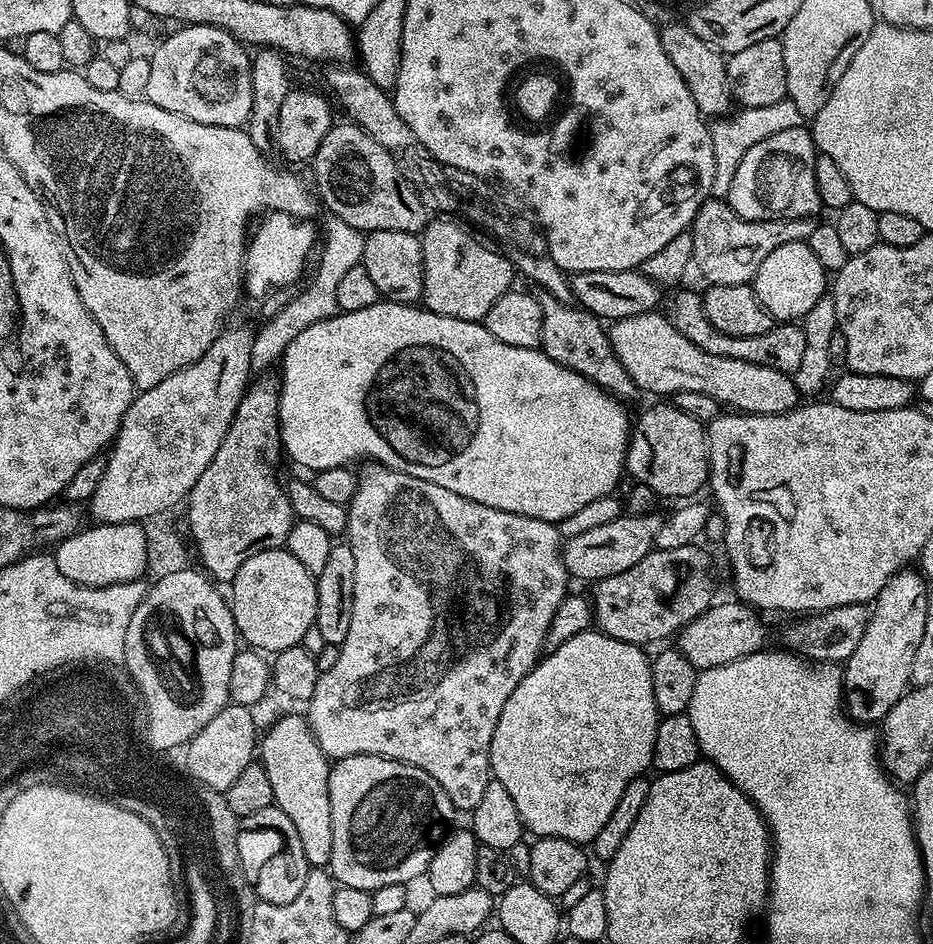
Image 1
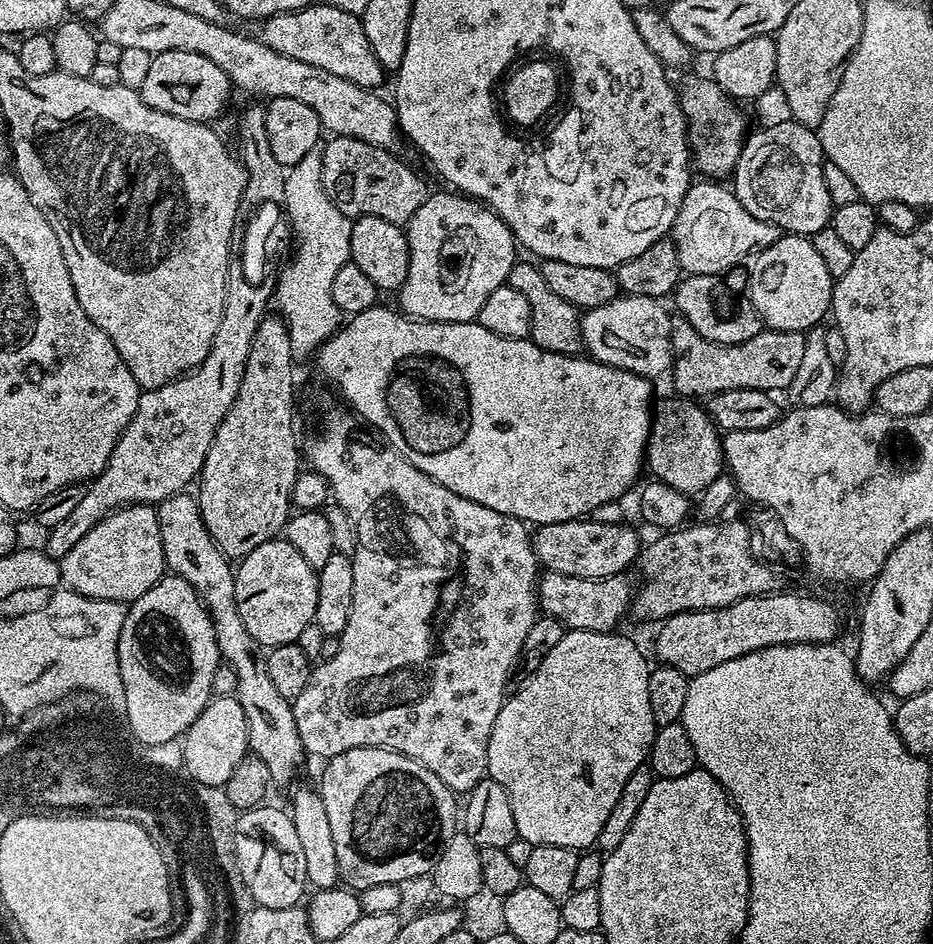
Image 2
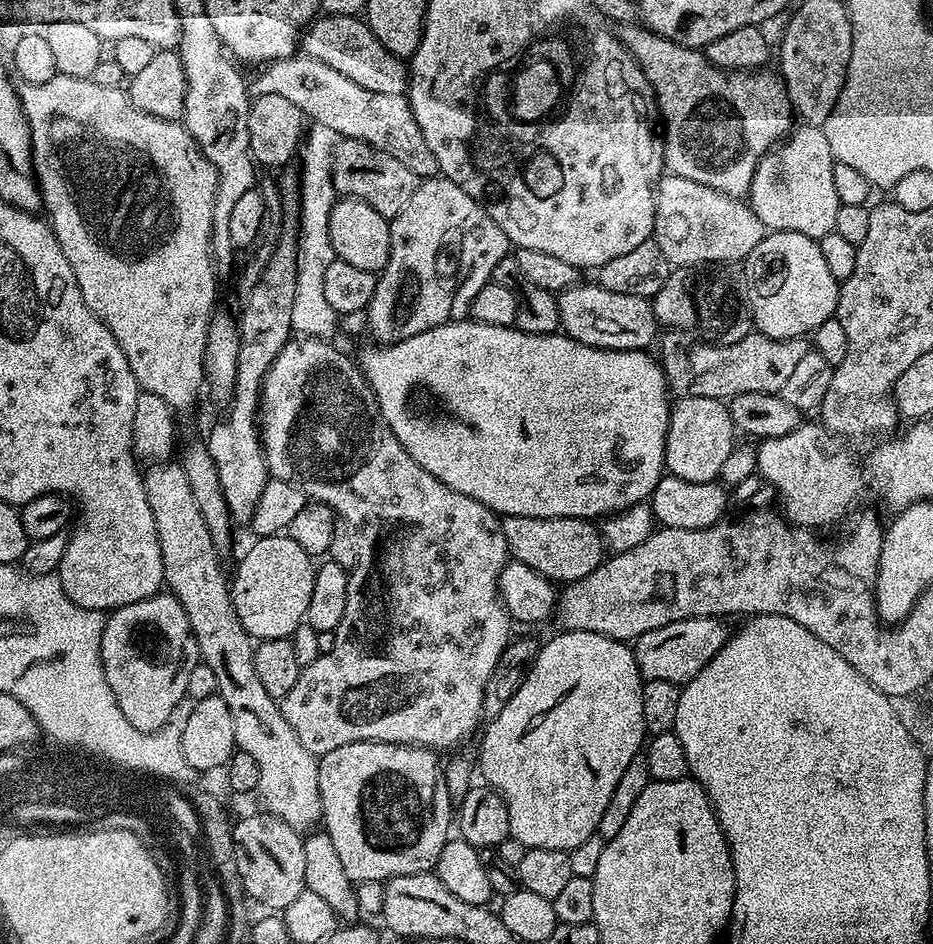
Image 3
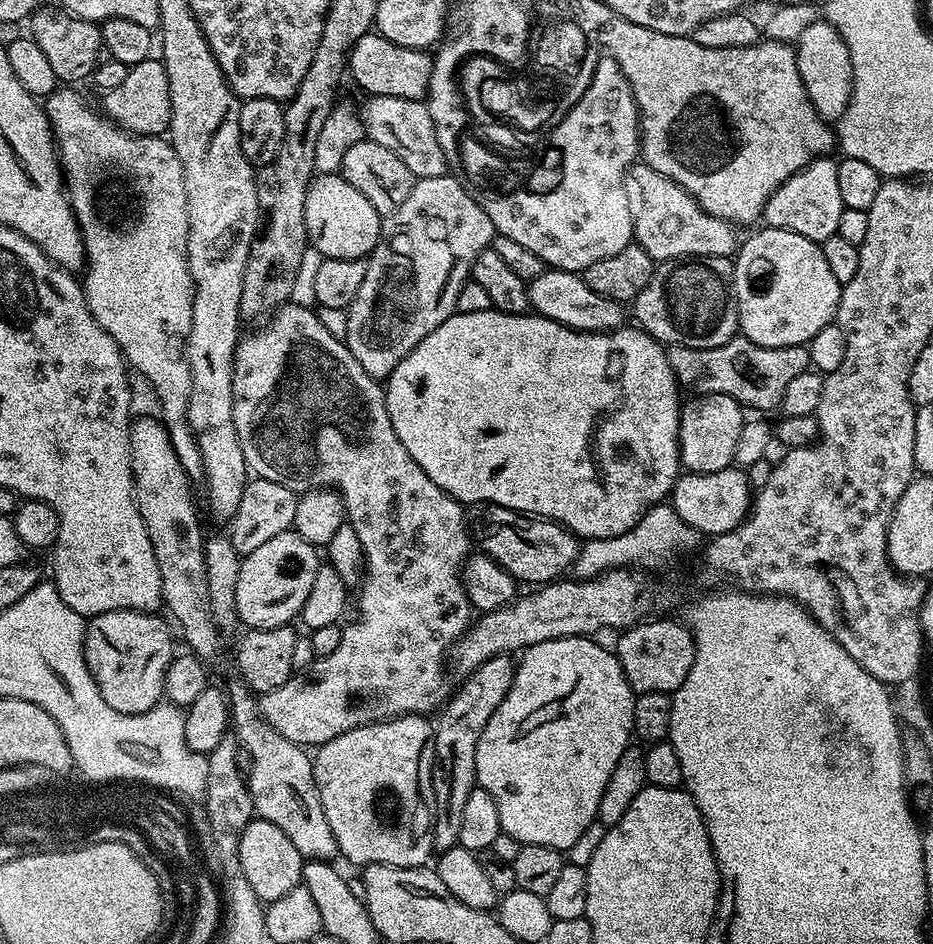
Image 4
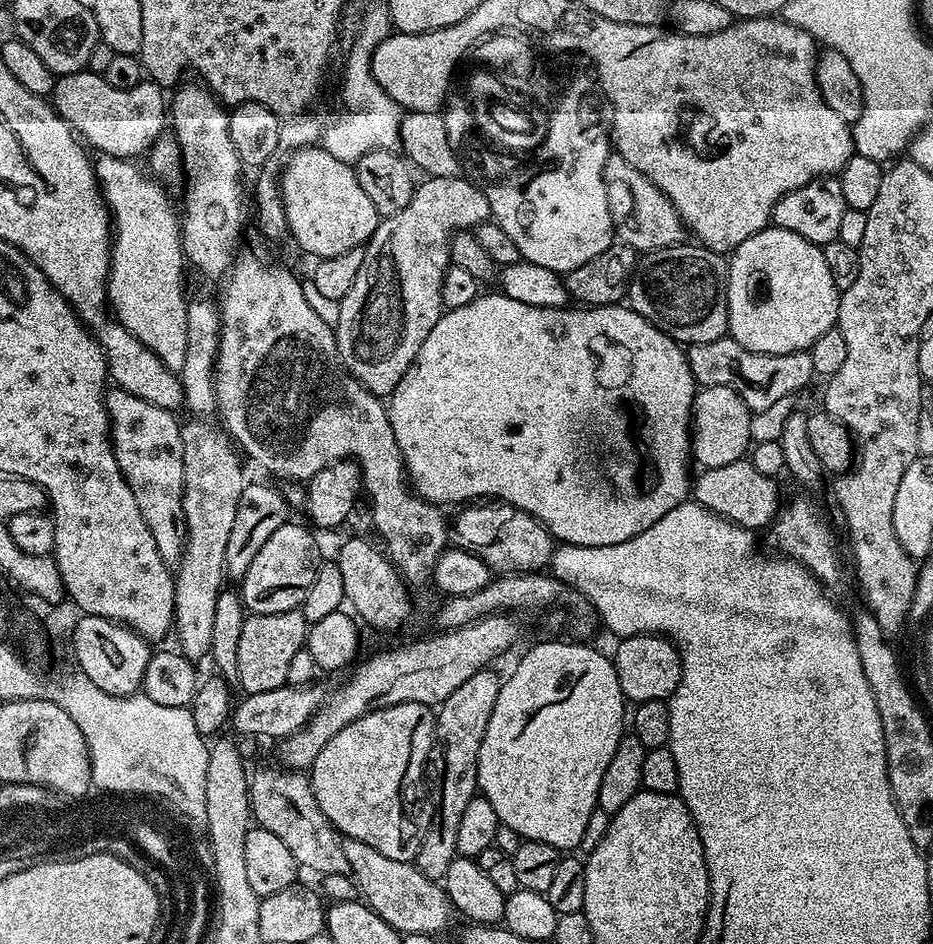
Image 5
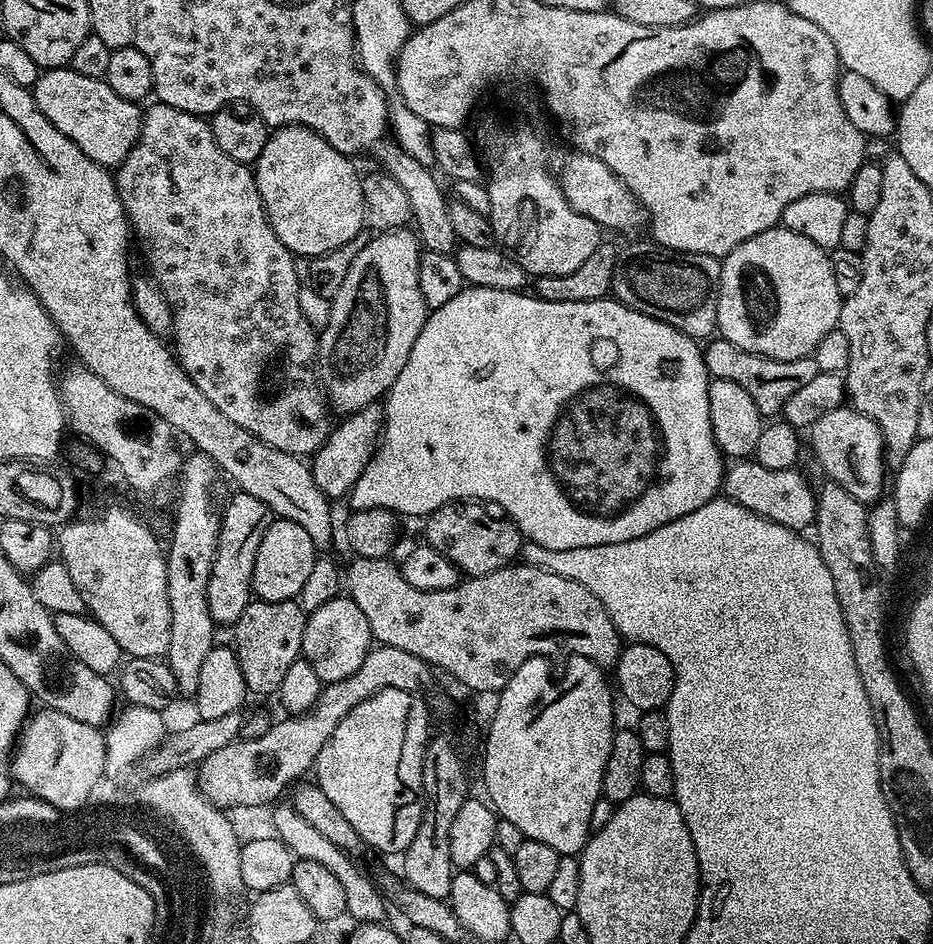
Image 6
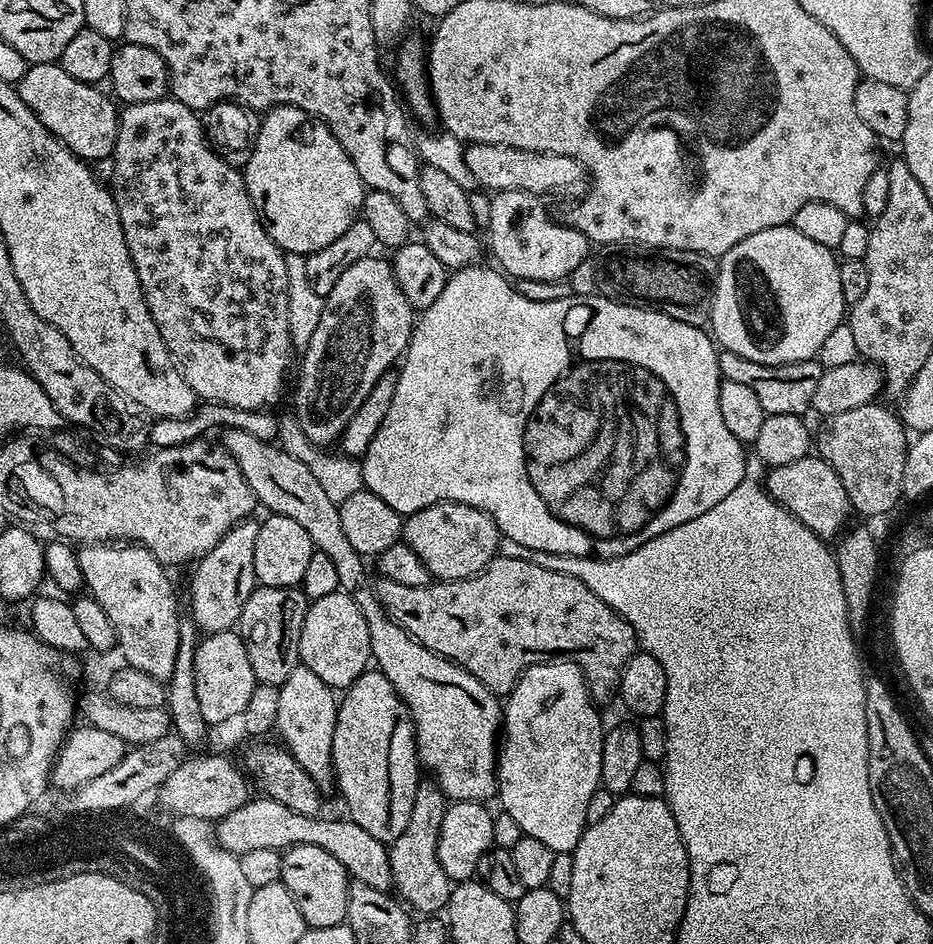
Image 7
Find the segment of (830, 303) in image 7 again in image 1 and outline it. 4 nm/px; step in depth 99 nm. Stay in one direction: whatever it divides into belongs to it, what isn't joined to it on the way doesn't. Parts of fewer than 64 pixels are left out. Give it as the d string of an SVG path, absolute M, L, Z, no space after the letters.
M786 242L778 246L758 266L755 280L751 281L750 287L756 292L758 302L762 302L764 309L772 315L776 322L800 322L806 314L810 314L810 309L818 298L826 295L826 273L822 262L818 262L818 257L814 250L810 250L807 242Z

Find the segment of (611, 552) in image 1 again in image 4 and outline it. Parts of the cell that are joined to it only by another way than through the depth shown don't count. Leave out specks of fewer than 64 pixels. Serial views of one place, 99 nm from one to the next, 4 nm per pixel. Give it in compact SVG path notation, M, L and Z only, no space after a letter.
M488 506L483 509L480 521L474 524L474 540L479 551L485 556L494 558L498 566L502 566L517 580L524 580L528 586L543 586L559 580L564 572L573 567L576 555L580 552L577 537L568 529L553 520L537 518L531 514L516 512L513 508L497 508Z

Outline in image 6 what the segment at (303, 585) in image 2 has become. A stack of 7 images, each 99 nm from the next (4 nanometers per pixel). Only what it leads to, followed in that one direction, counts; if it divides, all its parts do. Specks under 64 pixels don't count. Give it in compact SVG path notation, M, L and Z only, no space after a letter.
M273 519L266 534L262 534L262 542L258 542L258 558L254 558L252 575L253 597L266 602L296 600L317 559L318 546L310 538L310 534L306 534L306 530L298 526L298 522Z

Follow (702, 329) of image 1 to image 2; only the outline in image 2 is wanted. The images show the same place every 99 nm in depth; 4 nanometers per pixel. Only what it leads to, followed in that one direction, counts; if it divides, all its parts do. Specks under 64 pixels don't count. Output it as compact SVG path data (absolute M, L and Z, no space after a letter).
M679 314L672 316L670 346L672 367L670 377L679 395L684 398L717 396L722 390L762 390L773 394L783 393L794 382L802 354L806 350L803 332L774 332L761 330L741 344L715 344L702 338L690 322Z

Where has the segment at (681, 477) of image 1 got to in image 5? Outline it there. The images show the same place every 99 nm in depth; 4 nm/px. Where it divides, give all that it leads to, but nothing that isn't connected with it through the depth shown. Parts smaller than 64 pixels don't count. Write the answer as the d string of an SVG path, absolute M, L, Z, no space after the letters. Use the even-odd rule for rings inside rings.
M730 386L700 388L692 400L690 450L701 469L730 466L730 462L745 459L753 443L750 434L752 414L746 402ZM745 451L745 452L744 452Z

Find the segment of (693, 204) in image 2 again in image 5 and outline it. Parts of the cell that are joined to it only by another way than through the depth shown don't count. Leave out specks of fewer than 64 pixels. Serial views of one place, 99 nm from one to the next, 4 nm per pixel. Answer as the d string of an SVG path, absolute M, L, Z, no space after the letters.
M609 154L604 163L604 185L606 198L612 211L614 228L617 233L624 232L622 242L637 254L672 248L685 239L686 229L674 206L654 182L650 182L626 158Z

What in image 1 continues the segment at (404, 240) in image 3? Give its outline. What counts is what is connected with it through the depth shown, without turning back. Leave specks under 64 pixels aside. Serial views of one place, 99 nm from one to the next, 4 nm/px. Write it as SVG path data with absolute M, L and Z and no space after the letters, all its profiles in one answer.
M432 218L424 225L424 231L420 236L422 246L422 258L424 259L424 295L423 307L439 316L449 316L459 320L483 321L486 310L502 298L513 287L514 264L511 259L507 260L500 252L487 248L475 231L469 230L463 223L455 224L452 218Z

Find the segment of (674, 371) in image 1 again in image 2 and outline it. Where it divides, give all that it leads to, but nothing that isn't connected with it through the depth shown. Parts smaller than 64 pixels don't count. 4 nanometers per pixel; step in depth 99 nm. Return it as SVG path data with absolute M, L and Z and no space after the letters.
M617 294L614 299L602 306L587 309L580 318L580 338L587 355L593 360L622 370L630 370L639 376L655 378L663 372L665 375L672 367L672 347L670 346L672 316L660 304L663 303L659 299L650 296Z

